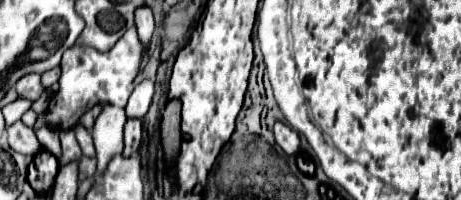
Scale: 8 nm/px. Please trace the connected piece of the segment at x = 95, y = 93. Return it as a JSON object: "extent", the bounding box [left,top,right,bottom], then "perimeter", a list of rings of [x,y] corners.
{"extent":[35,28,145,130],"perimeter":[[[129,28],[119,42],[109,52],[99,52],[91,46],[75,44],[71,46],[63,58],[61,58],[61,78],[59,78],[59,90],[53,94],[53,102],[35,122],[35,128],[39,126],[53,126],[67,130],[77,124],[79,116],[93,108],[95,104],[115,104],[119,108],[125,108],[129,94],[133,92],[135,78],[139,74],[141,58],[143,58],[145,44],[139,40],[137,30]]]}

